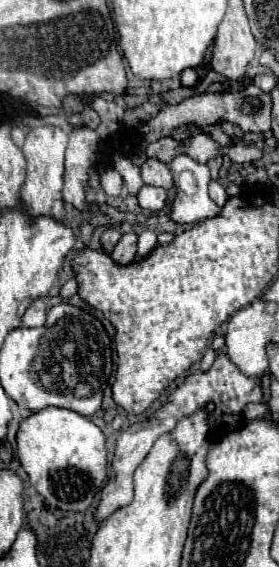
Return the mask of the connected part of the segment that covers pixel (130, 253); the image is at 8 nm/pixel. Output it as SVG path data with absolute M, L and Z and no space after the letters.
M123 233L121 241L113 247L113 261L121 263L121 265L127 265L135 259L137 255L137 235L135 233Z

